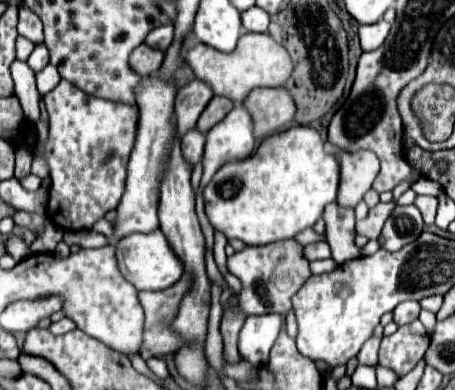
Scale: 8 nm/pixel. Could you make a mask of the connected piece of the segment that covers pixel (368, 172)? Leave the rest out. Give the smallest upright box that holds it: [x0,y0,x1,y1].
[338,149,380,207]

